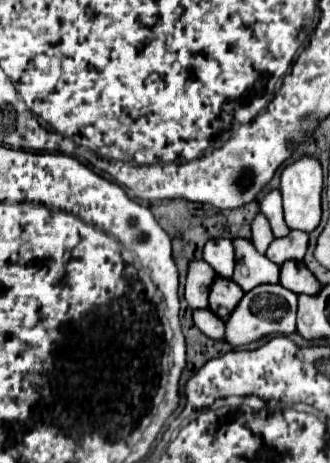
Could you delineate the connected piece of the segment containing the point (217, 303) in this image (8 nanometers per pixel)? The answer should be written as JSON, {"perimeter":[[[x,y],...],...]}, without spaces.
{"perimeter":[[[218,276],[210,290],[210,310],[226,322],[232,314],[232,308],[236,308],[240,302],[240,296],[244,296],[244,290],[236,282]]]}

